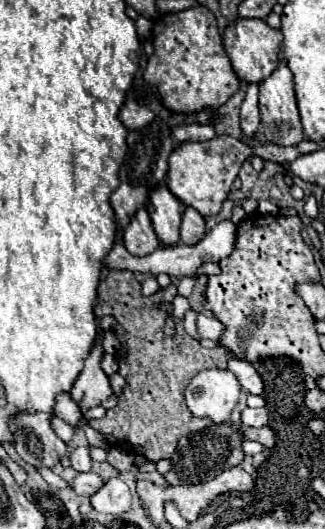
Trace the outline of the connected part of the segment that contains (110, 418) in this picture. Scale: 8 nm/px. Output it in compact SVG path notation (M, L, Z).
M110 270L106 280L98 288L96 308L108 308L106 314L118 320L116 336L122 344L116 354L120 374L126 380L126 386L120 394L118 404L112 410L106 410L102 420L90 420L90 426L104 434L112 448L122 448L130 454L146 456L152 462L170 458L182 436L200 432L208 428L210 420L192 418L184 404L184 390L192 376L208 368L226 368L226 350L204 348L198 340L188 336L182 328L182 320L176 318L174 338L164 334L166 314L156 308L158 302L170 302L176 296L176 286L170 284L166 290L156 292L154 296L142 296L140 282L130 270Z

